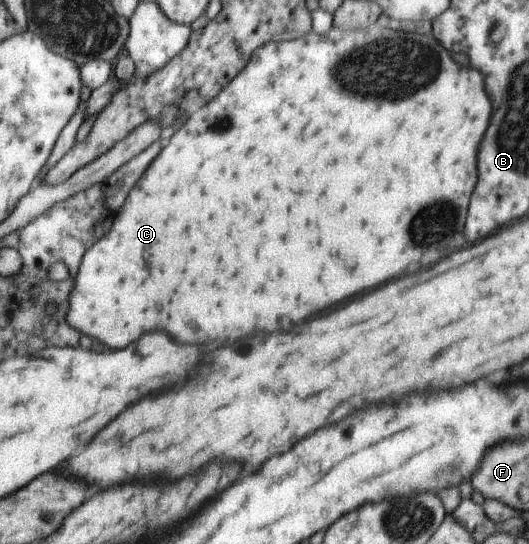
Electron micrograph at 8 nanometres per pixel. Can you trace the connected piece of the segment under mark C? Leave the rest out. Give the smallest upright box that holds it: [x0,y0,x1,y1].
[67,23,491,350]

